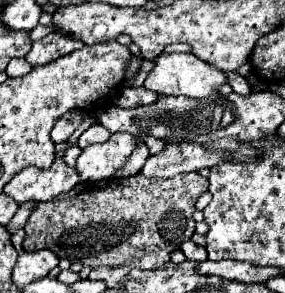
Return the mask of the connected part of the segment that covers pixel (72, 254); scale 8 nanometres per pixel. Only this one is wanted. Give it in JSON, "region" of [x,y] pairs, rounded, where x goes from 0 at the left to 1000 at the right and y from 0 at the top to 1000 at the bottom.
{"region":[[[481,590],[460,604],[460,638],[425,631],[418,611],[284,631],[116,713],[88,761],[81,850],[179,850],[207,884],[305,911],[572,911],[600,857],[677,802],[684,686],[726,638],[733,618],[698,590],[642,590],[607,611],[516,611]]]}

